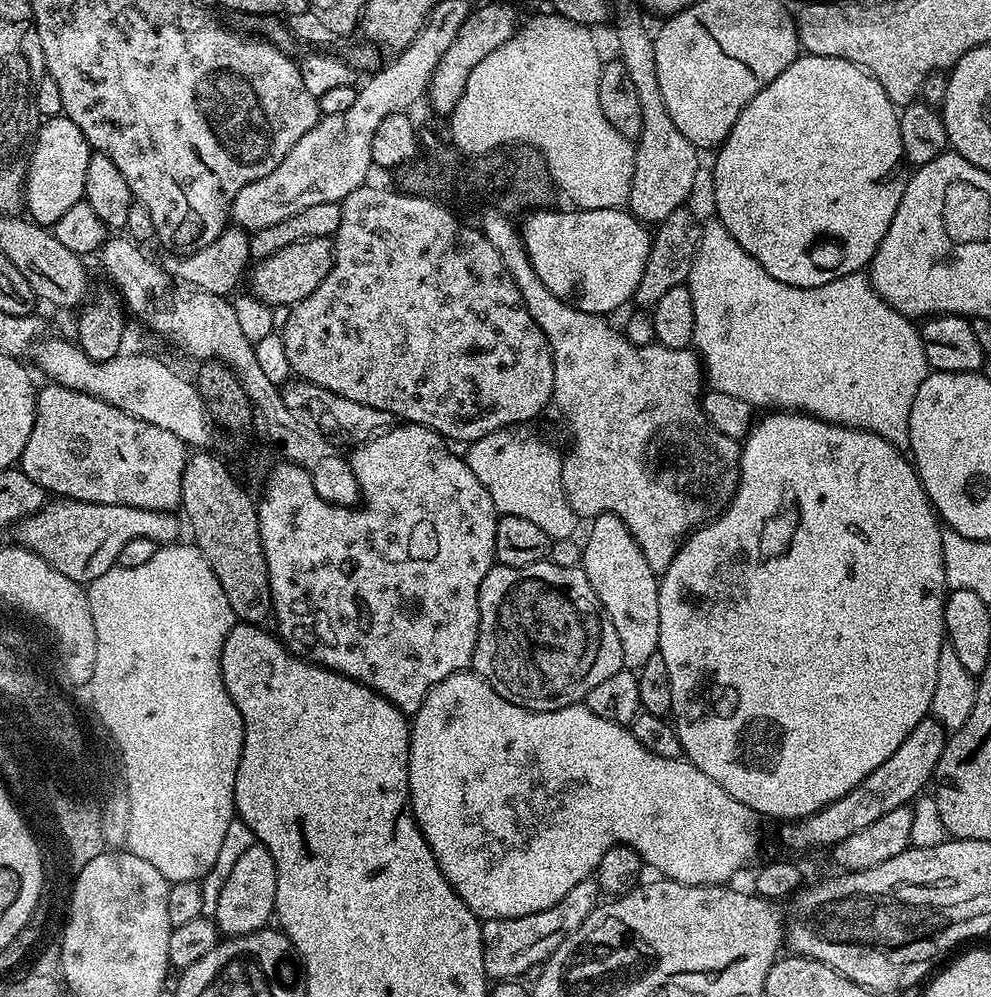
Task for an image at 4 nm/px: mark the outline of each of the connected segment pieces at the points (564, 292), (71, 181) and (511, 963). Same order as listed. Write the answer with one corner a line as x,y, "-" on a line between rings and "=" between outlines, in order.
582,208
579,210
571,210
572,212
552,212
553,210
533,210
529,211
523,217
524,228
522,224
522,239
524,241
524,249
528,251
528,260
532,263
534,274
542,282
542,286
546,286
546,290
550,290
550,294
554,294
562,302
566,302
570,306
574,306
583,312
594,312
597,314
609,314
615,308
623,306
627,300
631,301
635,297
638,290
638,282
642,282
642,270
646,270
646,258
650,258
650,246
652,245
652,232
641,221
637,220
631,212
624,208
=
49,116
39,125
30,145
24,177
24,204
31,219
37,224
51,226
62,218
62,214
66,214
66,210
70,210
70,206
84,199
86,166
92,153
88,139
68,116
=
589,878
573,886
570,894
562,898
550,910
542,910
538,914
526,914
522,918
506,918
505,920
485,920
482,924
482,942
484,943
484,974
489,981
516,980
523,972
539,969
544,961
549,960
562,946
562,942
601,903
602,893
595,879

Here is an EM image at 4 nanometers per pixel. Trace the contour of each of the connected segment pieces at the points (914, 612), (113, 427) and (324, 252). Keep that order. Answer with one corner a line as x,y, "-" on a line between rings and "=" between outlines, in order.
772,410
755,421
748,435
742,441
740,450
740,482
736,486
736,496
728,503
727,508
716,517
715,520
699,527
691,536
685,540
684,545
678,550
674,562
659,577
660,593
658,594
658,642
660,643
658,655
662,662
666,662
666,671
670,674
670,698
672,699
671,719
674,721
674,727
683,755
706,778
714,778
730,798
742,802
750,810
754,810
756,815
761,818
773,816
779,822
795,822
804,819
805,816
812,816
818,810
830,806
842,794
850,794
862,778
866,778
902,742
906,742
906,734
918,726
931,713
931,698
934,695
934,682
937,681
938,656
946,643
946,633
944,631
944,603
948,601
949,588
946,582
946,573
943,570
943,531
941,521
938,519
938,513
932,507
928,500
926,490
916,473
916,465
901,449
895,448
886,438
882,438
873,432
867,432
861,428
847,428
841,424
831,424
825,420
818,420
815,416
807,415
803,412
793,412
791,410
=
51,382
45,384
45,388
41,387
37,391
34,430
30,430
30,438
26,438
26,446
22,450
18,461
18,467
21,472
26,474
26,478
30,478
39,488
43,488
45,493
56,498
81,500
82,502
94,502
95,504
125,504
142,510
158,510
159,512
172,512
181,507
182,472
190,452
186,445
180,441
178,434
170,434
170,430
162,430
162,426
150,426
150,422
142,422
142,418
134,418
130,414
118,410
118,406
110,406
85,392
70,390
61,384
=
319,236
302,242
294,242
294,246
286,246
270,258
255,261
246,276
246,284
248,280
249,286
252,287
249,288
251,295
256,296
263,304
271,304
273,309
280,310
283,304
291,306
297,304
302,298
314,294
314,290
322,286
322,278
326,278
326,274
332,269
332,246
333,241
329,237

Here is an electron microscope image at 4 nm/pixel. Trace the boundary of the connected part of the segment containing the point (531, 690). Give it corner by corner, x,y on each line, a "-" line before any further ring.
547,558
521,568
493,563
486,578
482,578
478,606
480,625
471,667
502,698
532,712
549,712
581,703
598,682
624,668
618,630
614,630
605,614
583,567
554,566

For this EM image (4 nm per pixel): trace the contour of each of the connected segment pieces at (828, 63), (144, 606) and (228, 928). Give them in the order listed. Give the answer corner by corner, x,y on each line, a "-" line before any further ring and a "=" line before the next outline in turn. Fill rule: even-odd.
801,54
796,57
796,61
766,90
754,94
754,98
738,114
738,122
730,130
730,134
725,138
723,144
719,145
715,153
716,161
712,164
712,200
716,203
715,219
730,230
734,242
750,254
770,274
770,278
778,278
778,282
786,282
790,286
799,288
813,288
822,286
826,282
834,282
846,274
864,272
871,265
874,254
886,238
886,230
890,230
890,222
894,222
894,210
898,210
898,202
902,202
902,194
908,185
908,176
899,168
904,160
904,147
902,146
902,134
900,133
900,112
897,105
886,98
886,90
877,80
863,68
859,68
854,62
843,60
842,58
826,58
825,56
809,56
=
177,542
167,546
157,547
154,558
149,558
142,566
119,566
106,570
102,578
93,580
87,585
88,605
94,618
94,638
97,654
94,662
94,674
86,685
86,691
92,695
92,708
100,719
100,724
112,735
114,743
120,747
120,764
128,772
132,792
132,852
138,858
146,858
158,874
162,874
172,884
194,880
200,882
214,862
217,861
218,850
225,840
226,830
236,816
236,800
234,799
234,782
238,774
238,762
244,745
244,719
234,706
230,694
224,688
224,679
220,669
222,646
230,634
234,623
234,615
226,593
209,562
192,542
=
256,842
239,856
214,902
214,908
216,926
228,938
257,932
273,919
276,911
276,863
263,844

